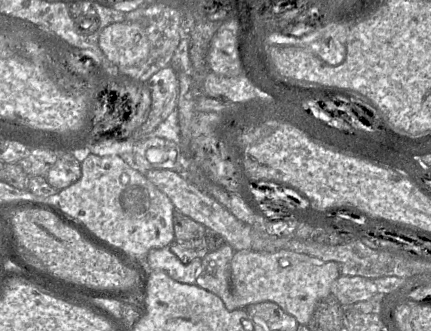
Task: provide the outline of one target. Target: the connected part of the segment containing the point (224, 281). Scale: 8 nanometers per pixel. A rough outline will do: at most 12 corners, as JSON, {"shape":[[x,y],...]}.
{"shape":[[224,243],[201,259],[195,285],[238,309],[231,292],[234,249]]}

